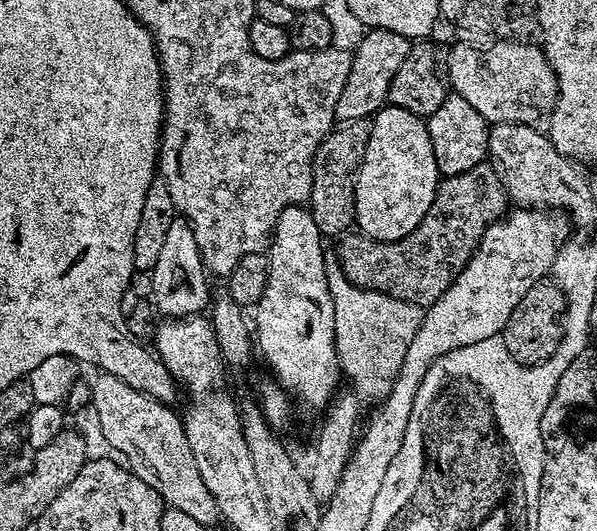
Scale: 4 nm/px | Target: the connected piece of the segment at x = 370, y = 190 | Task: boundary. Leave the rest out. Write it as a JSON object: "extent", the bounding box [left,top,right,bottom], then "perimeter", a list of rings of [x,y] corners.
{"extent":[355,104,439,242],"perimeter":[[[386,104],[372,117],[371,140],[367,140],[367,152],[363,152],[361,167],[357,170],[355,180],[355,216],[356,229],[376,242],[394,242],[403,240],[427,216],[427,208],[437,195],[439,175],[435,164],[435,148],[431,146],[431,136],[426,119],[419,114],[407,112],[407,108],[399,108]]]}

